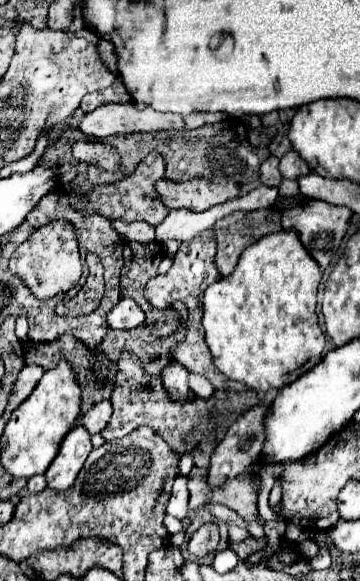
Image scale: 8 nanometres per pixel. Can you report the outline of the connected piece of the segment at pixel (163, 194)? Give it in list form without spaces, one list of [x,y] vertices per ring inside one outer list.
[[[162,179],[156,183],[156,191],[168,209],[188,207],[192,211],[204,211],[238,197],[238,185],[232,179],[224,179],[220,183],[208,179],[192,179],[188,183]]]

